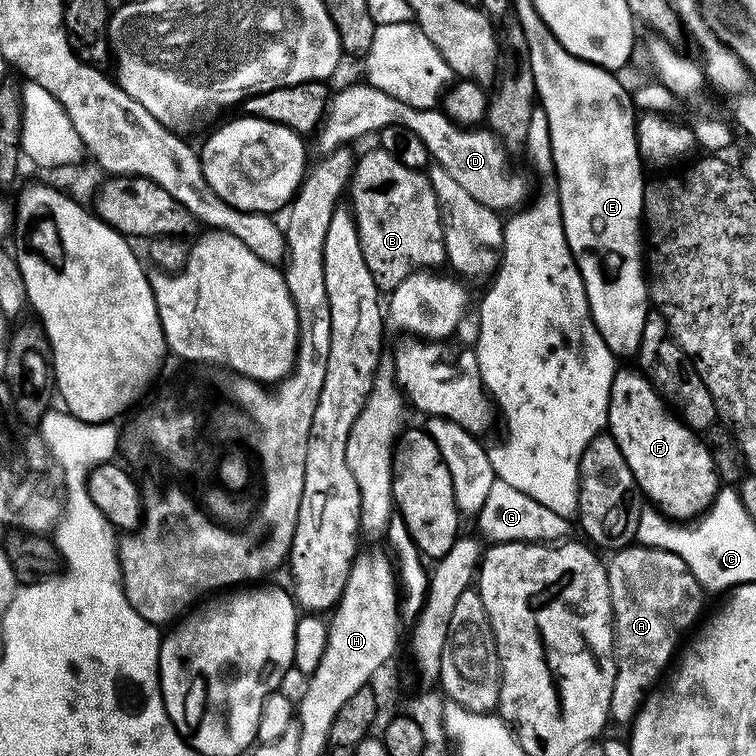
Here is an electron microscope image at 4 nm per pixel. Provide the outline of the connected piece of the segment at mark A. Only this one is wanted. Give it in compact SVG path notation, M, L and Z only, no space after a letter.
M633 542L626 548L615 549L611 553L612 561L607 561L608 581L610 582L610 598L612 599L612 623L616 629L616 673L614 674L614 694L610 694L609 717L624 726L631 725L636 719L640 707L644 705L650 693L657 687L655 682L650 682L654 674L661 677L669 671L674 657L670 650L678 650L682 641L678 634L686 634L701 619L700 611L704 608L705 589L700 587L698 578L670 550L661 548L647 548L646 545Z

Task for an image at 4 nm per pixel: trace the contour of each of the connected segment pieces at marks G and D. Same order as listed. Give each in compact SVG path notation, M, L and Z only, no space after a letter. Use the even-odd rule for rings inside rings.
M496 480L494 486L490 486L490 491L486 502L482 502L482 510L477 512L474 523L481 537L489 545L505 544L506 542L522 542L523 544L554 544L564 542L568 536L574 532L574 524L569 517L562 514L554 514L554 510L549 510L547 506L542 506L542 502L530 498L530 494L522 494L522 490L517 490L507 482Z
M361 82L361 84L348 84L345 88L340 88L331 93L328 101L328 110L324 114L323 121L318 129L318 135L315 137L316 144L320 147L321 153L333 152L338 147L345 145L348 140L356 140L359 136L368 136L378 134L386 126L406 126L422 138L422 142L428 148L428 155L437 165L445 168L447 174L450 174L459 185L476 198L483 206L490 207L499 214L508 214L513 210L519 209L521 205L529 199L528 184L512 169L509 153L503 144L496 138L496 133L491 130L476 132L475 127L461 126L456 121L449 118L447 112L439 107L435 108L415 108L399 101L398 98L391 97L390 94L383 93L376 89L370 83Z

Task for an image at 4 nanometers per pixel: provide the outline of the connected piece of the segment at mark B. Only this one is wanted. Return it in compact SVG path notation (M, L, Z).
M373 148L373 152L357 159L352 170L350 211L356 219L362 258L366 258L366 266L370 266L370 275L381 293L388 294L413 270L439 269L447 252L438 198L427 175L421 169L402 166L383 148Z

